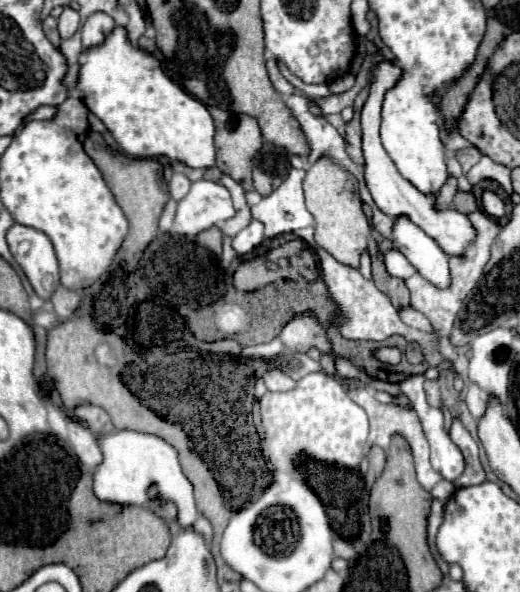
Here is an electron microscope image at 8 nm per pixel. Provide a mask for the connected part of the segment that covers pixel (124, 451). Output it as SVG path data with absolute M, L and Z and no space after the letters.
M111 432L99 438L103 450L103 464L93 470L93 490L99 500L113 502L113 504L147 504L147 490L151 484L157 484L159 498L171 500L177 504L179 510L179 524L191 526L197 520L197 506L193 500L193 486L185 478L179 466L177 450L167 444L163 438L143 432Z

